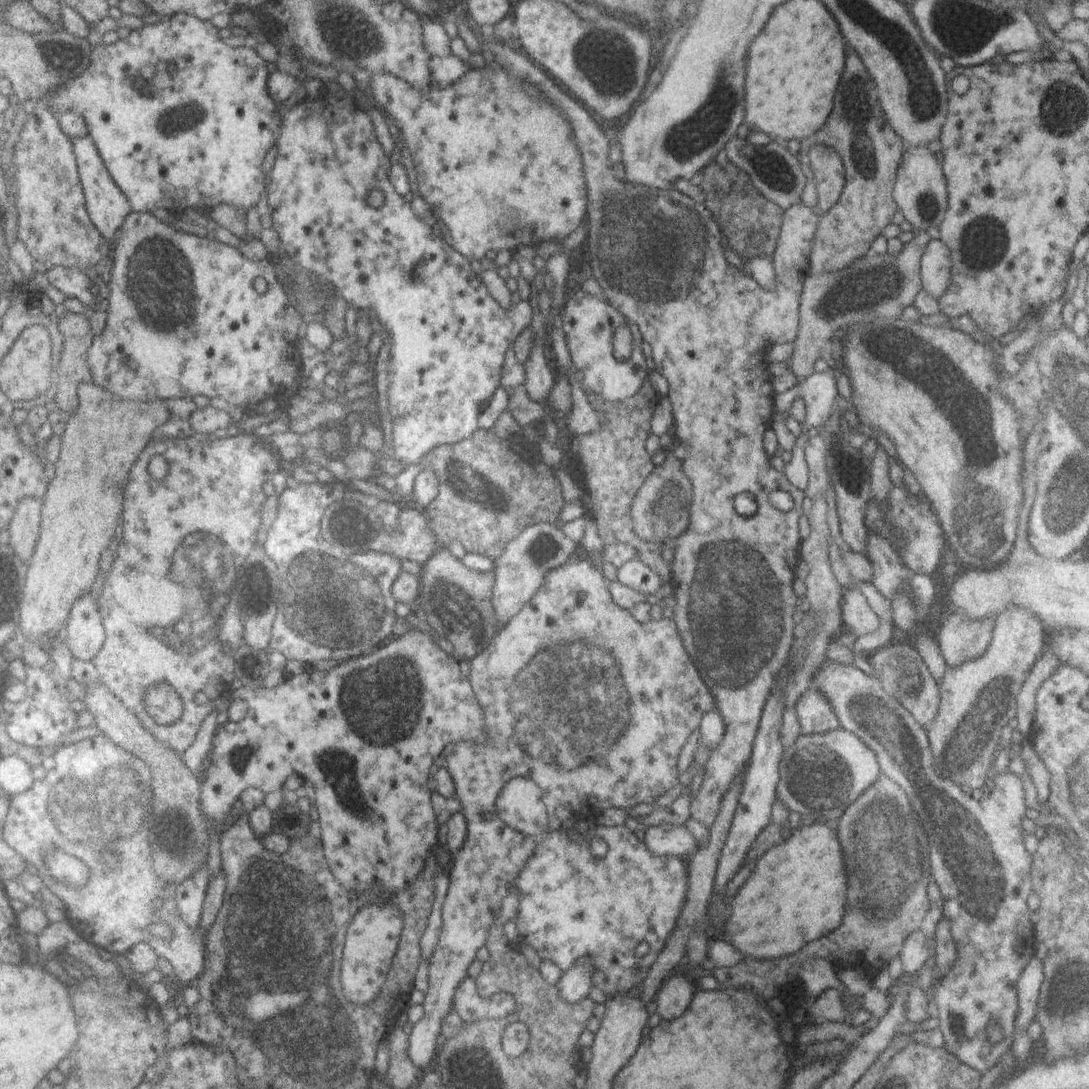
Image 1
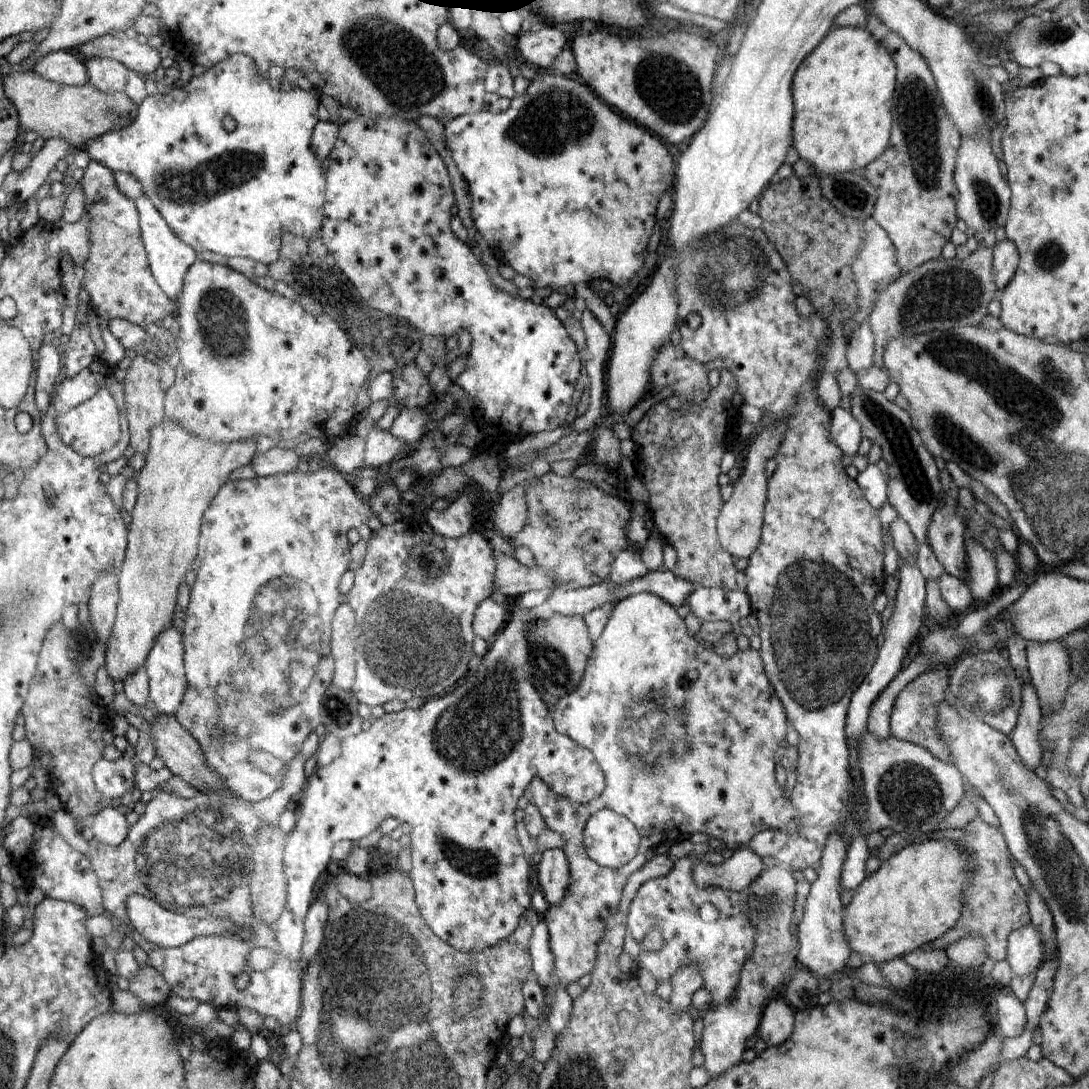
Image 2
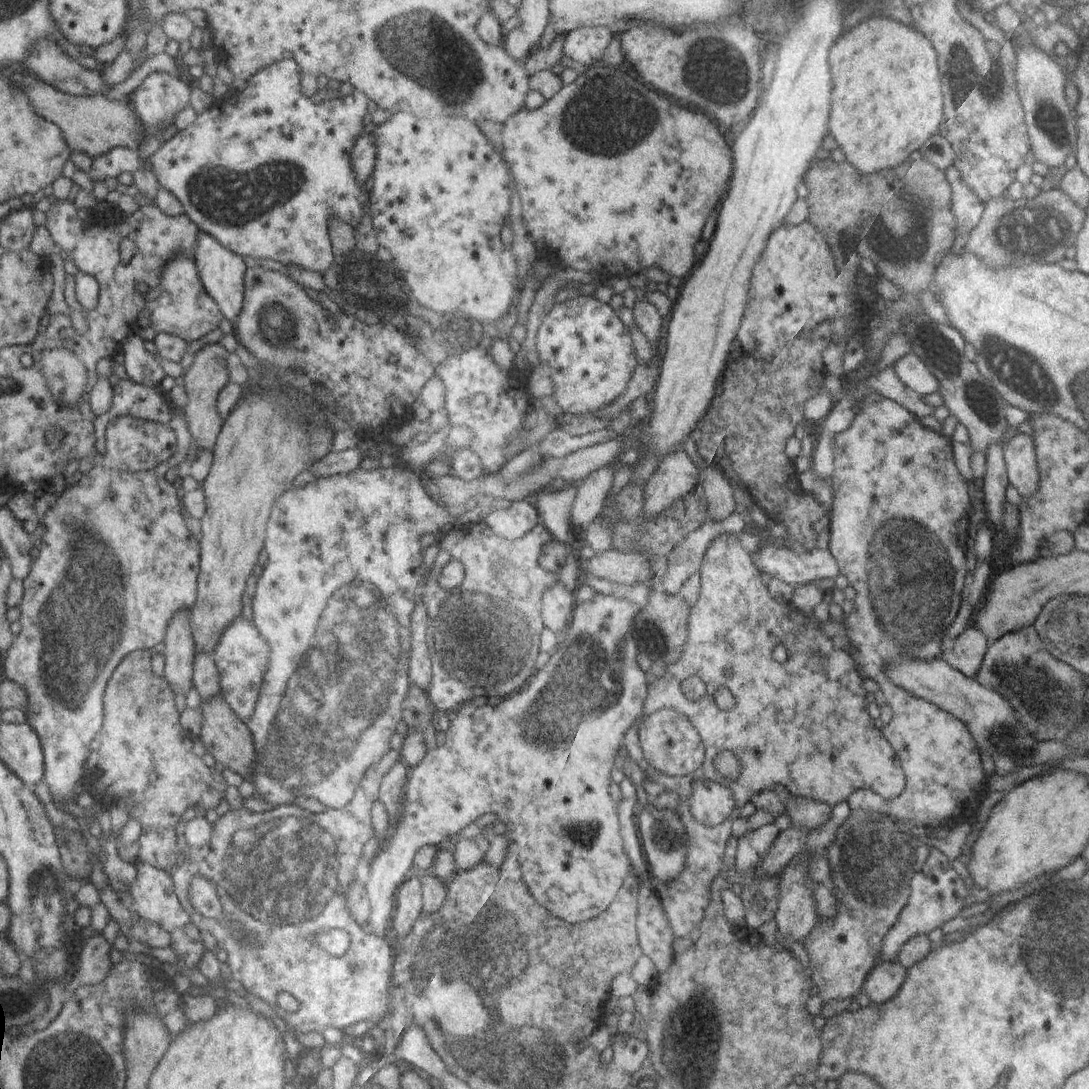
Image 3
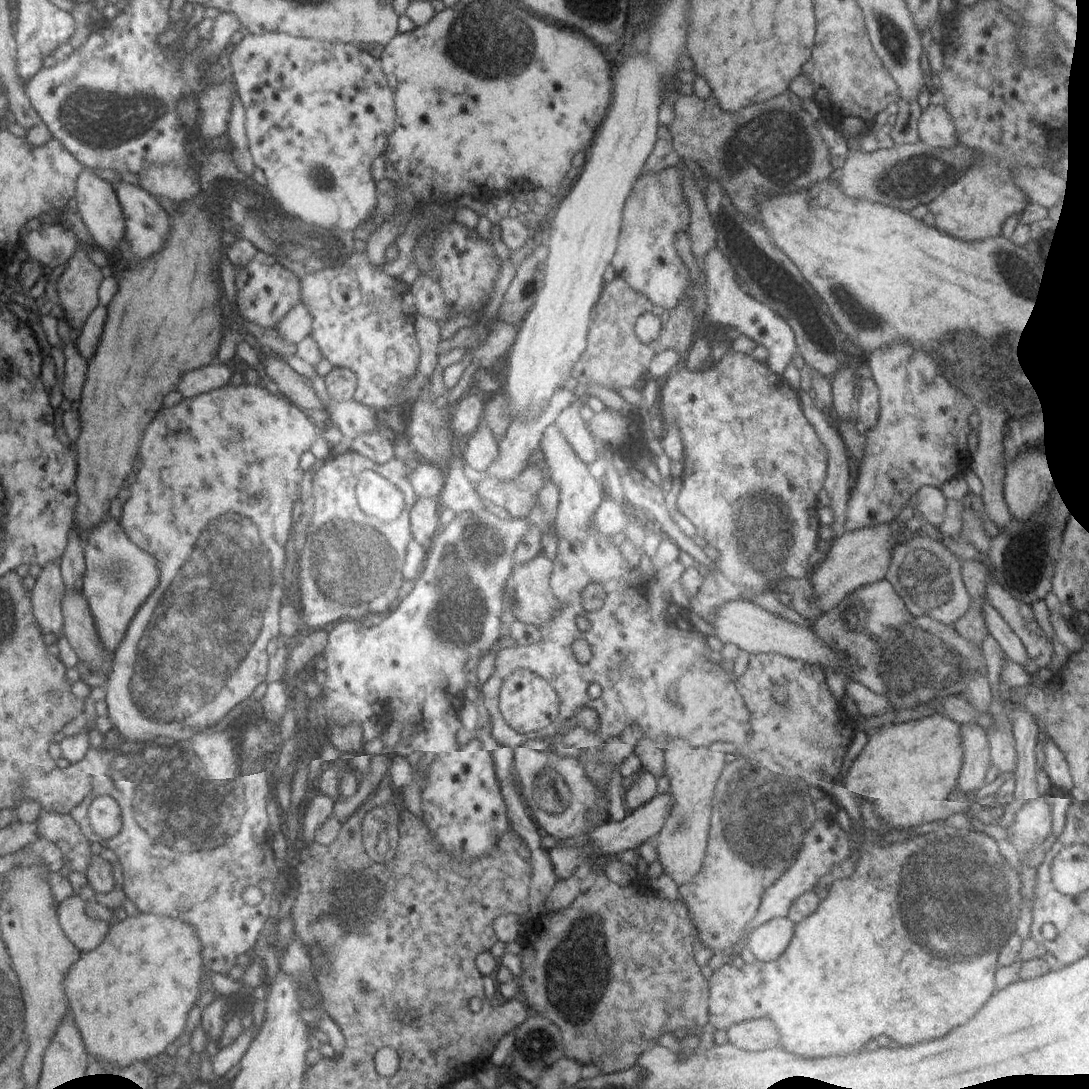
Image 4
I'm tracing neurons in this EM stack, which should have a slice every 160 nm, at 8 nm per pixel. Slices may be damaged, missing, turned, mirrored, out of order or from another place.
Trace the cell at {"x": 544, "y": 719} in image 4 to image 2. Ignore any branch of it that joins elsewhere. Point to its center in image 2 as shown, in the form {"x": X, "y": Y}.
{"x": 454, "y": 771}

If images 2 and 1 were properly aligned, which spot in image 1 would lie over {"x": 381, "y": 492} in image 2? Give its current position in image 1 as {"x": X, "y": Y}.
{"x": 307, "y": 449}

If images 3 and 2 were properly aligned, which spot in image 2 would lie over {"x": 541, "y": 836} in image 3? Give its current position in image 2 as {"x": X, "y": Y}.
{"x": 441, "y": 866}

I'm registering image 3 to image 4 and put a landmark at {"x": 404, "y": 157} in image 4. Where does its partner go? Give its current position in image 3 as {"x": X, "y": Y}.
{"x": 532, "y": 233}

